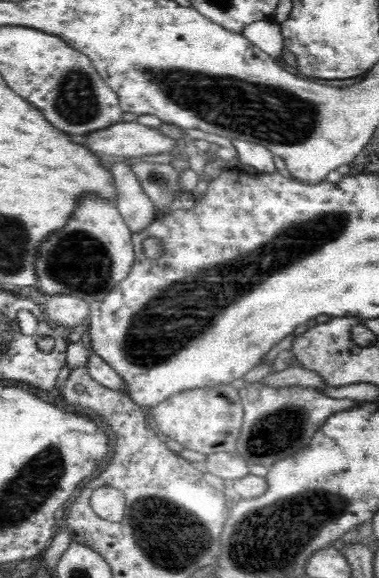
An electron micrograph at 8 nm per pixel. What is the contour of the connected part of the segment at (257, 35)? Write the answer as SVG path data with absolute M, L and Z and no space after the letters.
M256 20L243 27L242 35L271 58L281 58L284 38L279 23L273 20Z

